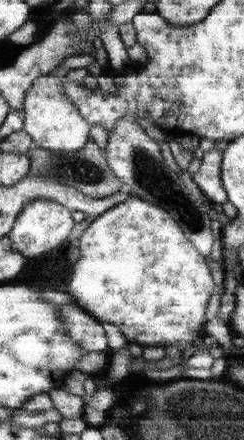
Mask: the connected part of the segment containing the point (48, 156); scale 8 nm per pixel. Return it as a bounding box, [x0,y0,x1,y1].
[26,140,125,199]

